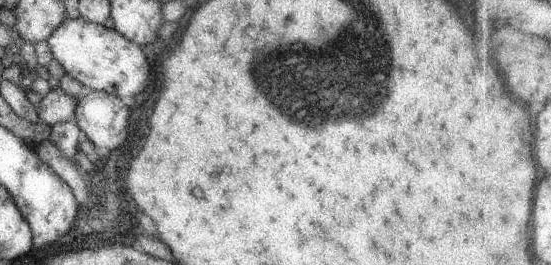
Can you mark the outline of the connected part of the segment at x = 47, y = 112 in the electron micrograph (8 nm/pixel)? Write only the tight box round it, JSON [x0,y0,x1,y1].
[36,86,78,127]

